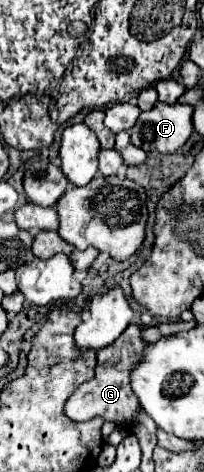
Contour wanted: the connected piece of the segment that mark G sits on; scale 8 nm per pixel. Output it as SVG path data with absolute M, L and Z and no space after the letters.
M131 323L121 333L121 337L117 337L109 347L101 347L101 351L97 351L95 377L81 383L81 387L77 387L77 391L65 401L65 409L63 409L65 415L79 423L89 421L99 415L105 421L115 421L123 429L131 429L139 401L131 389L129 373L131 373L131 367L141 359L143 347L145 347L145 343L141 339L141 329L135 323Z

